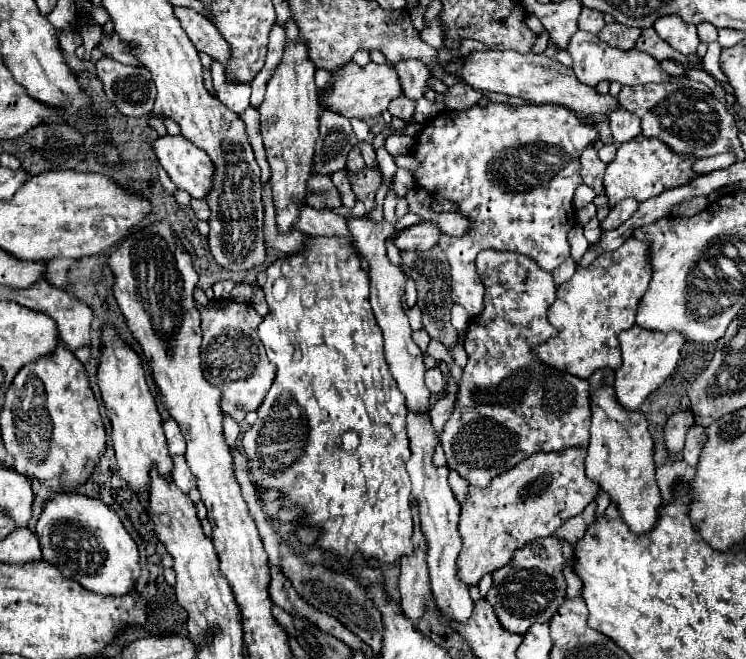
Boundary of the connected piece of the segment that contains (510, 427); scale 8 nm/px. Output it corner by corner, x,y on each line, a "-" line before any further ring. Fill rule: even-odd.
485,249
477,255
477,271
485,285
485,309
473,317
463,341
469,363
463,369
455,409
443,427
441,443
447,467
455,469
473,487
487,487
493,477
509,471
535,453
565,451
589,445
591,427
591,389
585,379
557,373
539,361
533,361
529,349
557,335
547,321
547,309
555,301
555,283
551,273
537,267
535,261
521,253

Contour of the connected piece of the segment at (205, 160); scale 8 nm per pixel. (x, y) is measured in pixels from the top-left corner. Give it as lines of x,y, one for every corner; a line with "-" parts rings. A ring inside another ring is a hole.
181,135
159,137
153,147
161,167
169,173
177,189
187,191
193,199
207,197
213,189
215,165
203,149
195,147

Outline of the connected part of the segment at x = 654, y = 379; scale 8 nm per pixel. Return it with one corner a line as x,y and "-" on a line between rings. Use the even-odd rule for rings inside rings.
635,325
619,333
619,341
621,341
621,351
623,351
623,363
615,371
615,383
613,383
615,397
623,409
637,411
639,405
647,399
647,395
655,391
659,385
663,385
663,381
675,371
685,337
681,337
679,333
649,331
649,329
641,329

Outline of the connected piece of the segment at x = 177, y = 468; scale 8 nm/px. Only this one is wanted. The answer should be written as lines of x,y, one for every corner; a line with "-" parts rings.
181,455
179,457
173,457
173,471
171,471
171,475
173,475
173,483
183,493
189,493
189,489
195,487
195,477
193,477
193,473
187,467
185,457
181,457

